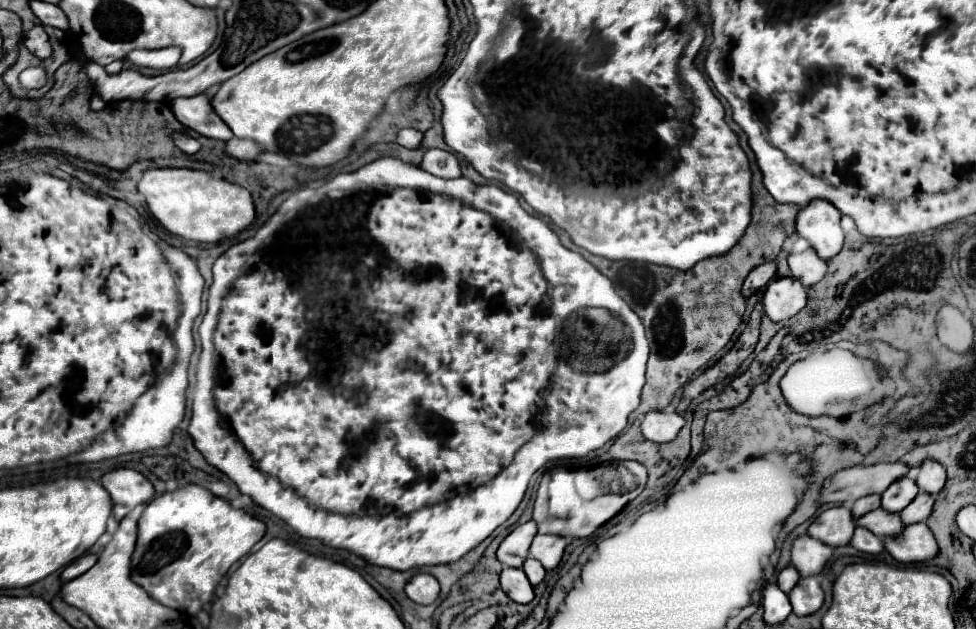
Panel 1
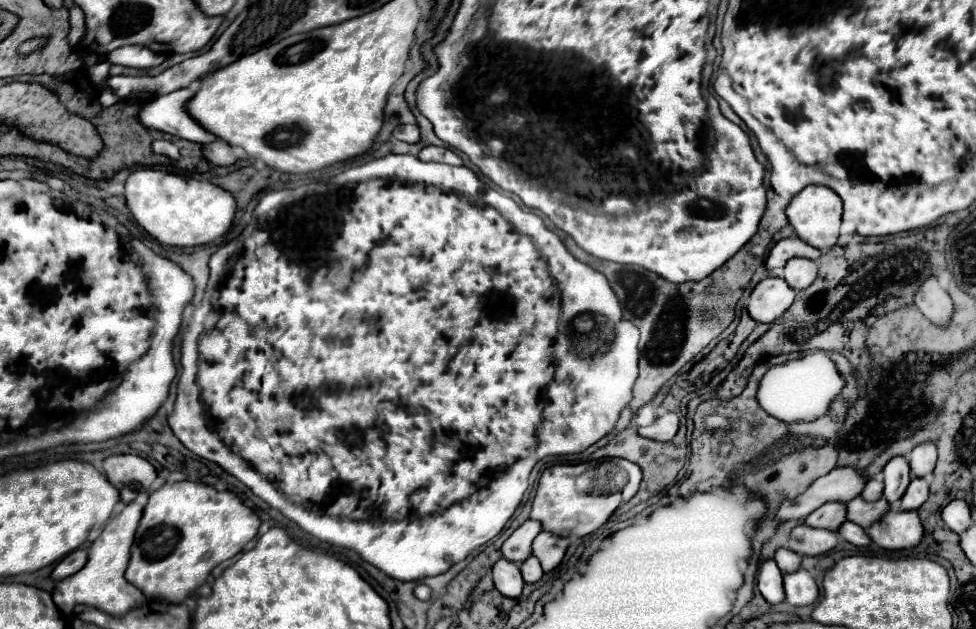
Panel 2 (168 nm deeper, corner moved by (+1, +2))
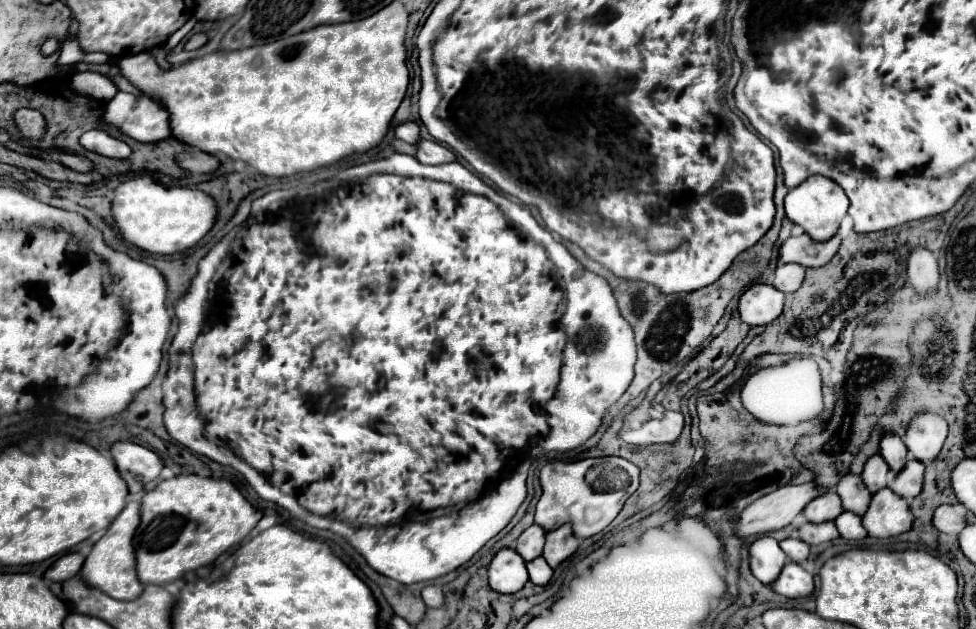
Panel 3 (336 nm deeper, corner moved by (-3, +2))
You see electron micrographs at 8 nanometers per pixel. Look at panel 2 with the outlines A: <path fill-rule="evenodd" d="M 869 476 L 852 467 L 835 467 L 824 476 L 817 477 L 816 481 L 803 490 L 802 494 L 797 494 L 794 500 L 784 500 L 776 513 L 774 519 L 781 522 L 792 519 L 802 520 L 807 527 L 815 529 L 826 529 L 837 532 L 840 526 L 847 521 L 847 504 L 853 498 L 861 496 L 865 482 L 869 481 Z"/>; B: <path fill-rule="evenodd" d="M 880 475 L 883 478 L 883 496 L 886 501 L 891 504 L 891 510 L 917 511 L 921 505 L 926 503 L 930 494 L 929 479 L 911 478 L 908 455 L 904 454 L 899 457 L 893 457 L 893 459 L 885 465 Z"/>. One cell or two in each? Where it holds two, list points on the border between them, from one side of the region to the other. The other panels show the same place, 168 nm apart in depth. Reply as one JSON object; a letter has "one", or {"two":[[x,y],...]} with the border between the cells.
{"A":{"two":[[846,504],[838,501],[829,501],[818,506],[801,519]]},"B":{"two":[[911,478],[903,494],[891,504]]}}

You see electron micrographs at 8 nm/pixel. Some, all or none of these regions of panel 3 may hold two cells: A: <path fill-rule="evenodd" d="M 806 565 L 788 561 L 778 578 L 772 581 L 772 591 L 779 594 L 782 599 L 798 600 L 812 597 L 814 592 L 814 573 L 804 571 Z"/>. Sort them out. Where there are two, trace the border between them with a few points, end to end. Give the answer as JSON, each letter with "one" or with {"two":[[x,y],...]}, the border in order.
{"A":"one"}

